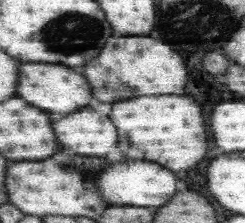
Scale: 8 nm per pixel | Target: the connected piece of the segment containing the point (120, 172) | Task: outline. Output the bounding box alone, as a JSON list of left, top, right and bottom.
[99,161,187,207]

